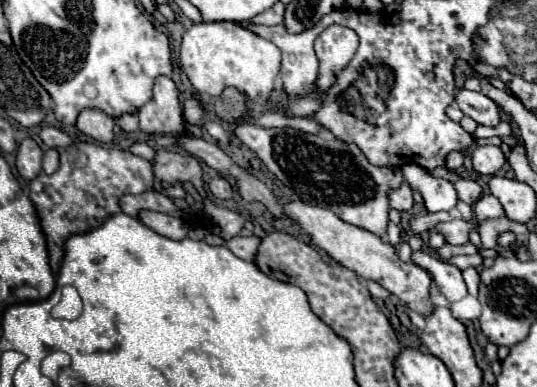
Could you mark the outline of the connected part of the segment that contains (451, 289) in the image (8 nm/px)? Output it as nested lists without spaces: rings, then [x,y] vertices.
[[[414,252],[412,254],[412,260],[416,264],[420,264],[422,268],[426,268],[434,276],[434,282],[440,286],[442,294],[450,302],[456,302],[456,300],[460,300],[460,298],[464,298],[468,294],[466,292],[464,278],[462,278],[462,272],[454,264],[444,262],[440,258],[430,256],[430,254],[424,254],[424,252]]]

